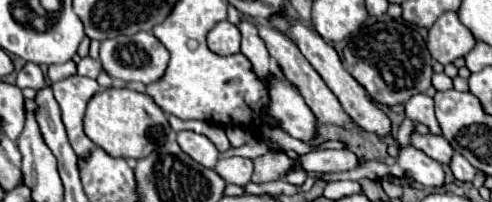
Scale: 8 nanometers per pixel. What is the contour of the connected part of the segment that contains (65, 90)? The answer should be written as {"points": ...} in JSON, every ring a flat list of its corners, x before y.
{"points":[[69,76,61,82,53,82,51,88,55,92,55,100,63,114,63,124,67,128,69,144,79,156,87,156,87,152,95,148,95,144,83,132,83,116,87,102,101,90,101,86,91,78]]}

